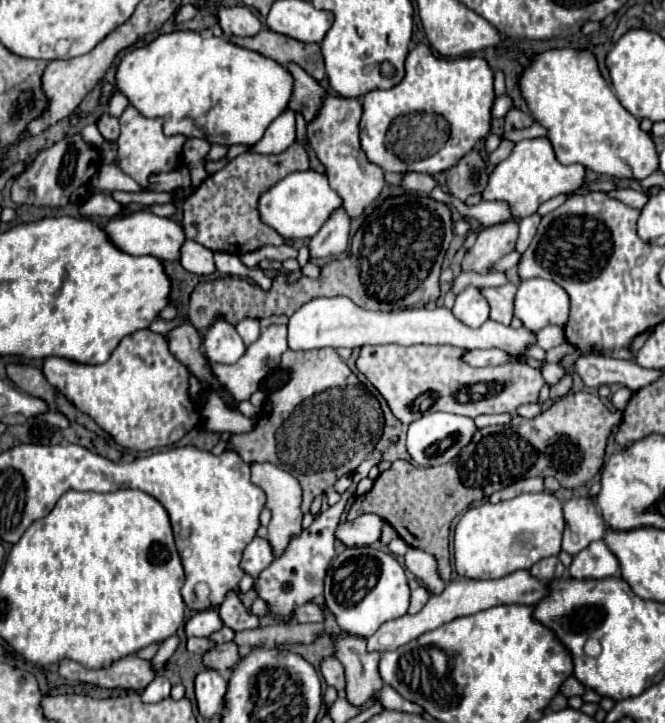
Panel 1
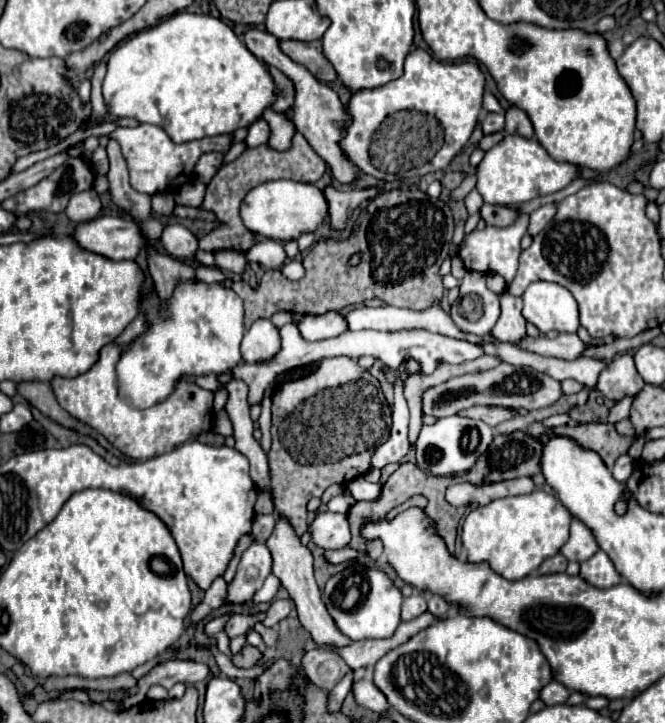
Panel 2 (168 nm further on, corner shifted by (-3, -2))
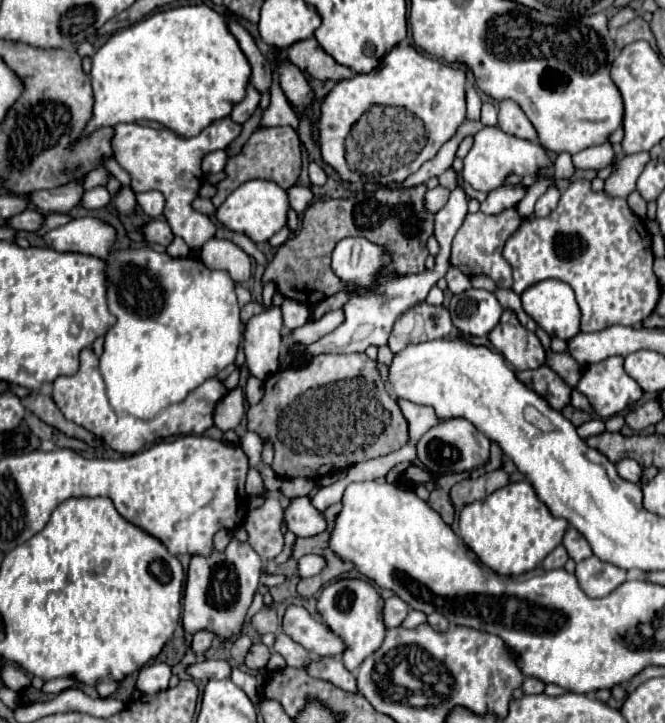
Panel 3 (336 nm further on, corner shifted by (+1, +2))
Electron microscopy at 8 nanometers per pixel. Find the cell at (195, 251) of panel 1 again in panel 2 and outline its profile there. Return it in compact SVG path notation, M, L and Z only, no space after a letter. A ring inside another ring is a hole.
M167 225L161 233L163 239L163 249L177 259L183 261L193 261L195 253L199 249L197 245L197 237L185 227L185 225Z

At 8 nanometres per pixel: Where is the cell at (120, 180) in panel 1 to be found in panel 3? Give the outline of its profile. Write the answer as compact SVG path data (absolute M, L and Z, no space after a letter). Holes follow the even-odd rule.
M95 187L91 191L83 191L83 197L79 201L79 205L85 209L101 209L107 203L111 203L111 195L105 187Z

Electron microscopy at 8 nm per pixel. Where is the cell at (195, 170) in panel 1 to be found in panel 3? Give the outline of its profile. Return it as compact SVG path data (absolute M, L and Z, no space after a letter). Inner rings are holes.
M213 151L209 153L205 159L203 159L203 173L209 175L209 173L219 173L225 169L225 163L227 163L227 155L225 151Z

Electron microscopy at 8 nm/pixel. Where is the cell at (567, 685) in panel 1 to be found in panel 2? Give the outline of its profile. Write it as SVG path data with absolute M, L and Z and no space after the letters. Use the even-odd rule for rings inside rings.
M551 681L541 691L541 699L545 701L545 705L567 703L567 697L569 697L569 689L565 689L565 685L561 685L559 681Z

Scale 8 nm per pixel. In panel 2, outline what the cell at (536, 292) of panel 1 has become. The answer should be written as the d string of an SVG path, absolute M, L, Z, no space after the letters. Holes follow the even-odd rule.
M535 281L525 289L523 317L543 335L549 331L575 333L579 329L575 297L569 289L549 281Z

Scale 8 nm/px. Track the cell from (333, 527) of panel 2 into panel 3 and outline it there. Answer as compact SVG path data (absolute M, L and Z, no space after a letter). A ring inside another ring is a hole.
M293 497L289 507L283 511L283 521L297 537L309 537L325 531L325 519L311 505L309 497Z

